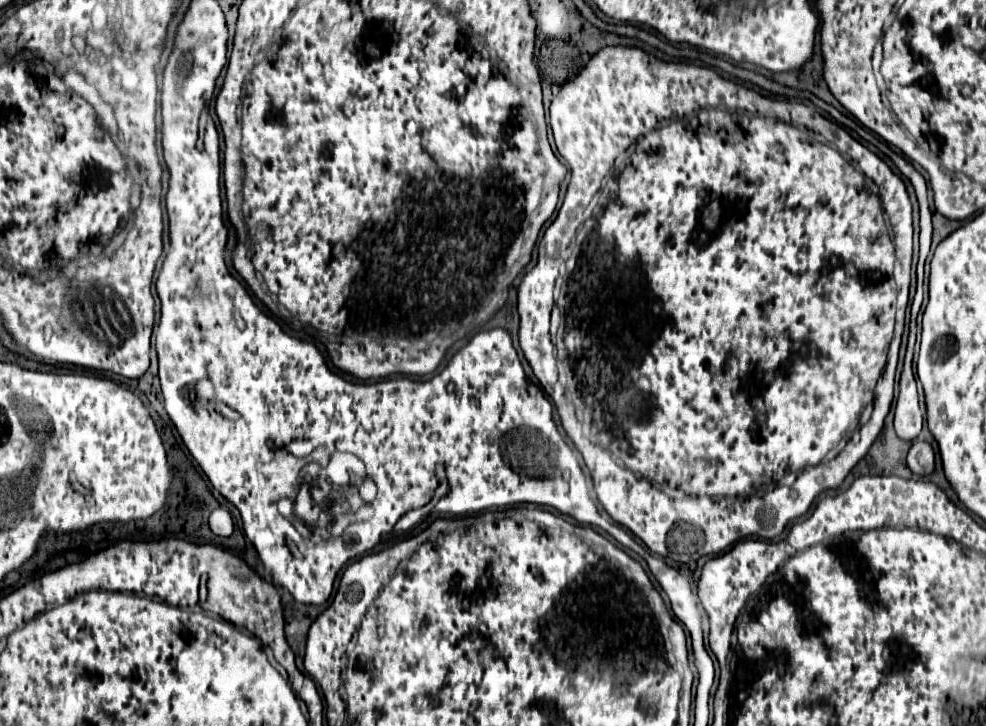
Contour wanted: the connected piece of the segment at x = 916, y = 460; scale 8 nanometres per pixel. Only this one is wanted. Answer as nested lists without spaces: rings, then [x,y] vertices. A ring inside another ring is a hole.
[[[915,440],[907,454],[907,466],[915,474],[931,474],[935,468],[933,462],[935,462],[935,452],[933,452],[931,444],[925,440]]]

